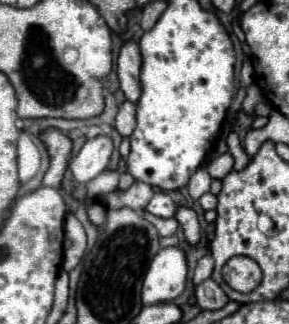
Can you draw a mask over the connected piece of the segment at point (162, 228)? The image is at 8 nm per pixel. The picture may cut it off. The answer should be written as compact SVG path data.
M144 212L144 218L146 218L150 224L154 224L154 226L156 226L156 230L158 230L158 234L160 234L160 236L172 236L172 234L178 230L178 222L176 222L174 218L164 220L164 218L152 216L150 212Z

